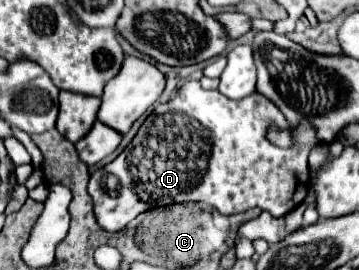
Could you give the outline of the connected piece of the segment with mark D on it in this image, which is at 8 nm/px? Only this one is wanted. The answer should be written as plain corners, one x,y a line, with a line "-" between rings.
198,80
184,82
170,102
154,108
138,134
114,162
92,172
90,196
94,200
94,214
98,224
108,232
118,232
140,212
146,212
154,206
168,206
172,202
204,202
214,206
224,216
240,214
254,206
268,210
274,216
286,216
302,202
302,194
310,186
308,152
318,142
310,124
304,122
294,128
296,144
286,152
266,138
270,124
278,128
288,126
282,112
258,92
242,100
228,100
218,90
204,90

